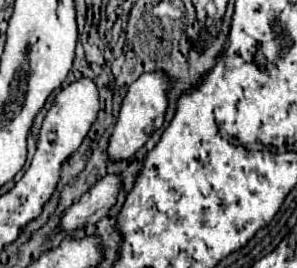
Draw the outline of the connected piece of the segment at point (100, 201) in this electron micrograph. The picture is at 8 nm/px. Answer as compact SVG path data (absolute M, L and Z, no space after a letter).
M106 174L76 204L72 204L62 214L60 230L72 232L76 228L84 228L86 224L96 224L116 204L120 186L122 186L122 182L120 182L118 174Z

